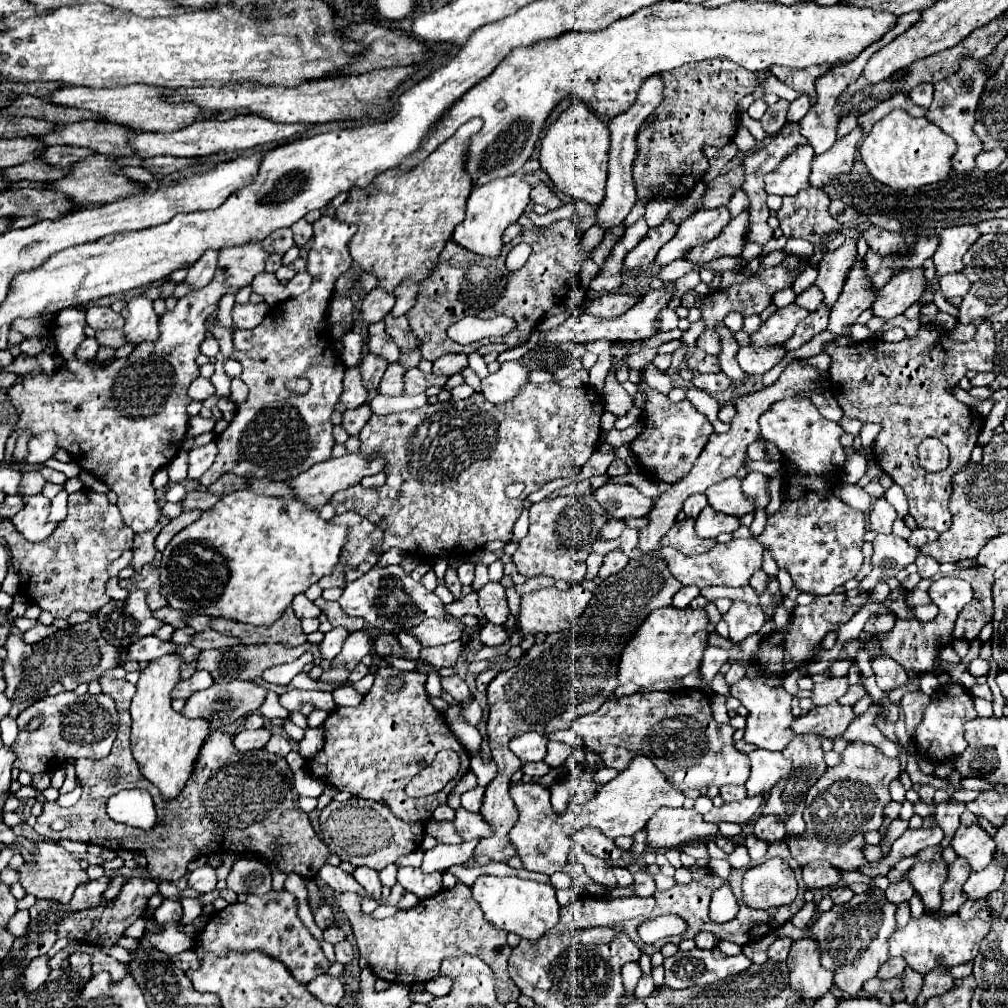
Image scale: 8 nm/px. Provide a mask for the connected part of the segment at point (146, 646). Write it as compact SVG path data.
M151 635L151 637L135 641L127 651L123 651L121 657L119 657L119 665L125 665L127 661L137 661L137 663L147 661L147 663L151 663L153 659L157 659L165 653L175 653L175 645L171 641L161 641L155 635Z

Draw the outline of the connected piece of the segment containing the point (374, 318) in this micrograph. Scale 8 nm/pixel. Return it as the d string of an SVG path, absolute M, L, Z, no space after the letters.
M373 289L365 295L363 303L361 303L361 315L363 315L363 321L367 325L371 323L377 323L381 321L395 305L395 295L391 293L385 293L381 289Z

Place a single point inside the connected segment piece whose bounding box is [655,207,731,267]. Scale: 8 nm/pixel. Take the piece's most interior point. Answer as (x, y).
(705, 224)

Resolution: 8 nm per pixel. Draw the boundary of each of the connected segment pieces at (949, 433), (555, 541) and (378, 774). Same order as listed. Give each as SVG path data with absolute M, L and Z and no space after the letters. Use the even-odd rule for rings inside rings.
M983 323L983 327L977 329L975 337L967 343L955 343L947 337L947 333L935 325L923 325L919 333L913 339L903 339L901 343L883 343L879 339L869 339L863 343L853 343L851 347L839 347L835 343L827 343L825 351L831 355L831 367L829 367L829 389L833 397L839 401L843 413L847 417L855 417L861 423L879 423L881 433L875 439L873 457L881 465L881 469L905 491L905 497L909 501L909 515L915 517L919 527L935 529L937 533L943 533L951 527L951 513L947 509L949 495L951 495L951 475L963 467L971 451L977 443L979 431L983 427L983 417L969 409L967 405L959 403L949 387L957 385L959 379L975 367L975 372L982 373L993 369L993 355L995 355L995 333L991 331L991 323ZM925 437L935 437L949 449L949 471L931 473L925 471L917 463L917 445Z
M553 497L533 503L529 509L529 533L519 543L513 563L525 577L543 575L555 581L563 579L569 585L581 583L585 577L585 559L591 551L591 543L597 541L597 533L605 523L607 519L603 515L573 497Z
M381 667L375 673L375 683L371 691L363 697L357 707L337 707L329 713L325 727L325 745L319 753L307 759L305 769L323 783L337 787L339 791L349 791L359 799L385 801L387 807L399 819L407 823L425 823L433 817L435 807L441 801L447 803L447 795L459 783L459 779L469 771L469 753L451 733L447 719L441 711L437 711L425 691L427 675L419 671L399 671L395 667ZM391 675L399 675L405 681L405 687L397 693L389 693L385 689L385 679ZM441 749L451 749L461 759L461 769L457 777L443 789L439 795L427 797L407 797L403 791L405 785L419 773L425 765L433 761L433 757Z

